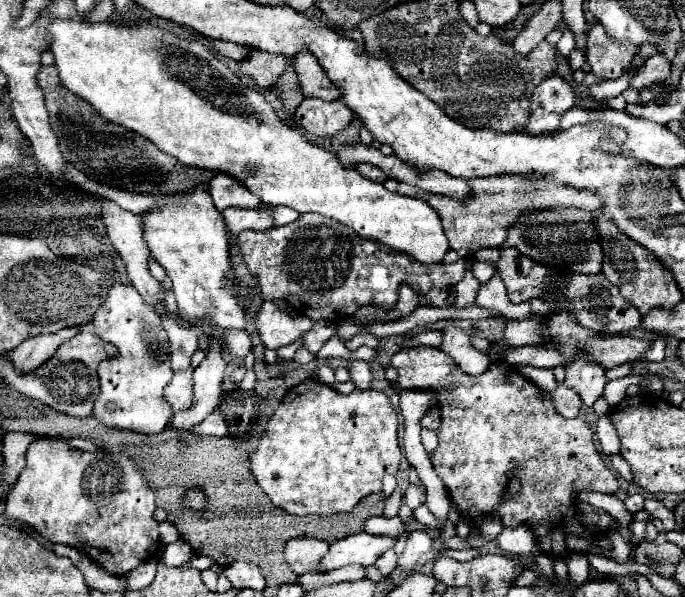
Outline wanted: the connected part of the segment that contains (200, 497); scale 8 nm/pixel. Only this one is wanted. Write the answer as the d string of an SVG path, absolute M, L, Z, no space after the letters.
M190 488L184 496L184 504L188 508L194 508L194 510L204 510L206 508L206 496L204 496L202 488Z

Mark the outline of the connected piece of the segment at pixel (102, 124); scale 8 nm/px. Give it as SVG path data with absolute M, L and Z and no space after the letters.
M42 66L38 70L38 86L44 92L50 124L58 136L62 156L74 168L84 172L98 184L122 188L136 194L176 194L186 192L190 186L206 184L216 172L202 172L202 168L190 168L174 156L166 156L150 140L140 138L128 128L120 128L104 120L92 104L74 96L58 80L58 70L54 66Z

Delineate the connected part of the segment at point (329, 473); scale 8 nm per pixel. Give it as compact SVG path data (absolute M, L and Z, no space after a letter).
M304 380L288 390L282 404L270 416L266 432L250 458L250 470L274 506L296 516L330 516L336 512L350 512L362 498L380 492L382 478L386 474L396 474L400 462L398 416L384 392L354 390L344 396L326 384Z

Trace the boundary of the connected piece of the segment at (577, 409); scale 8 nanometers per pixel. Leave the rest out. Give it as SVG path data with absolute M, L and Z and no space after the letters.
M558 386L556 392L550 394L550 398L554 400L558 414L562 414L566 418L580 416L580 412L582 412L582 400L580 400L580 396L572 388Z

